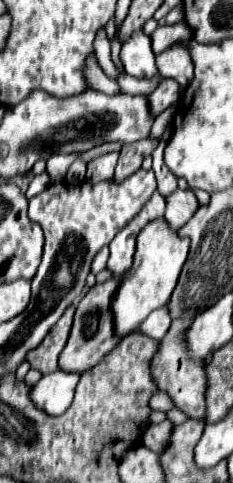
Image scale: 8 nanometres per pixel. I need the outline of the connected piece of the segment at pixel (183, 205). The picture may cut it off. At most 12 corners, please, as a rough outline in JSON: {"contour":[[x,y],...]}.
{"contour":[[191,190],[167,196],[165,220],[179,230],[199,208]]}

